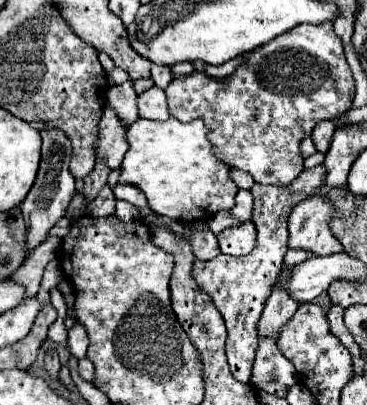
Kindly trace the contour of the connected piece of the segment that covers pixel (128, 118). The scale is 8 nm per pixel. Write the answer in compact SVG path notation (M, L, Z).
M128 78L124 84L114 86L108 90L108 102L114 106L118 116L122 118L124 124L132 124L134 120L140 118L138 114L138 94L134 90L134 80Z

